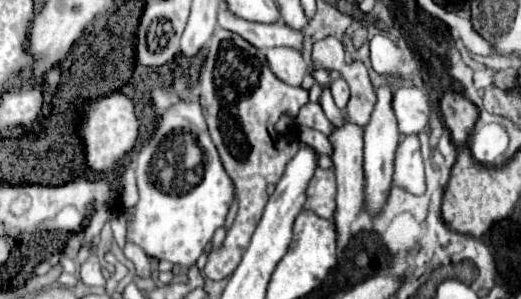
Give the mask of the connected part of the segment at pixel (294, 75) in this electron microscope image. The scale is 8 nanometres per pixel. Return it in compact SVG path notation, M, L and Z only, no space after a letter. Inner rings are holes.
M274 47L266 51L266 57L278 79L282 79L284 83L292 87L302 85L302 79L308 73L308 65L300 51L288 49L288 47Z

